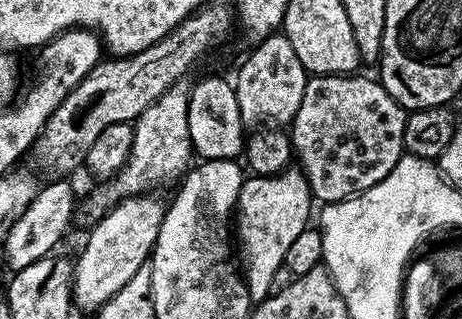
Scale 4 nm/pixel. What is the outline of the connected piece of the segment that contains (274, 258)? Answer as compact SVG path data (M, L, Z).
M294 165L275 175L254 175L243 182L236 208L236 251L242 254L240 271L251 300L266 299L275 290L274 278L283 270L292 240L311 222L310 203L308 181Z

